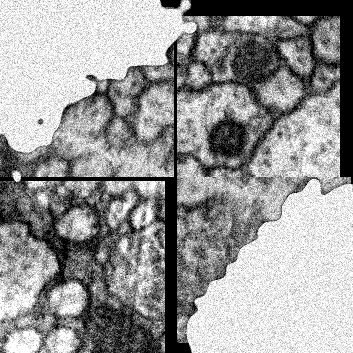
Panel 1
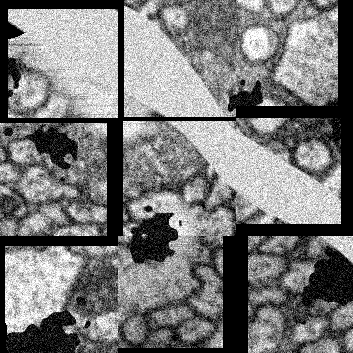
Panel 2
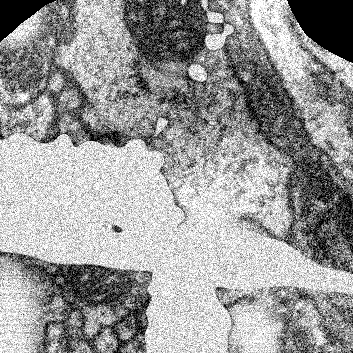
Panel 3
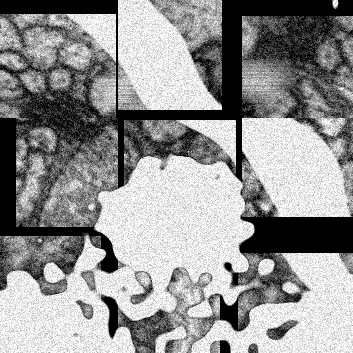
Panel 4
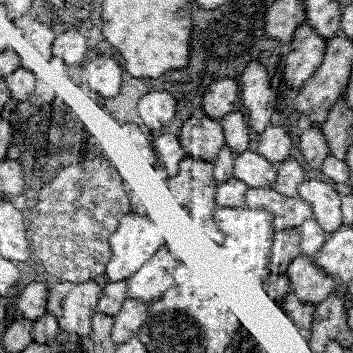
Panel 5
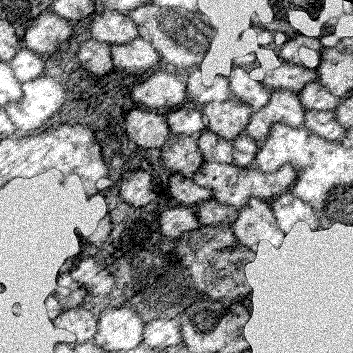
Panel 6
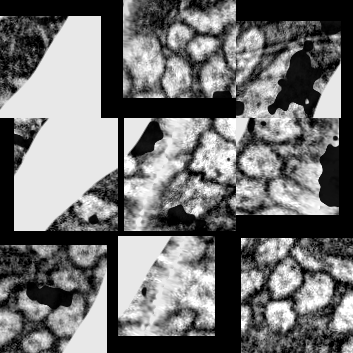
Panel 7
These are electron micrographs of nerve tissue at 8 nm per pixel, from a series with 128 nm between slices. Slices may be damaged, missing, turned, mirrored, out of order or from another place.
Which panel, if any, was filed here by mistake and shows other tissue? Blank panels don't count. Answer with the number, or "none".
3

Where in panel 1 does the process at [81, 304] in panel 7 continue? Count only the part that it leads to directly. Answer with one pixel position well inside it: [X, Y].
[89, 113]

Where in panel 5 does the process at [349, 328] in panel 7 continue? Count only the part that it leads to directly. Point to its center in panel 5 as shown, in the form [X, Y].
[259, 103]

